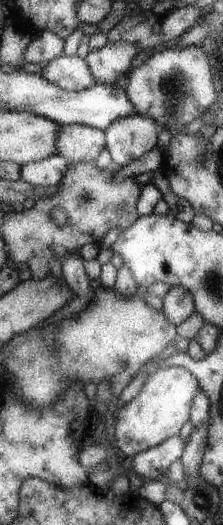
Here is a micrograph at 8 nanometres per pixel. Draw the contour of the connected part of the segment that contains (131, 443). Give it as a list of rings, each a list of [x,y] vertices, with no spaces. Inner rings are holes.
[[[177,366],[158,368],[147,376],[141,390],[117,410],[113,426],[113,447],[128,460],[133,455],[175,436],[188,420],[191,400],[195,398],[197,392],[198,382],[185,368]]]

